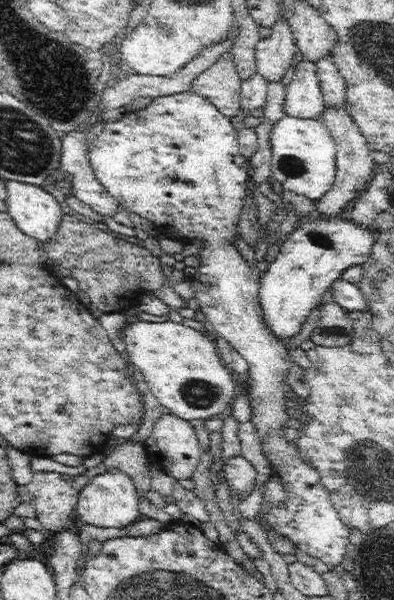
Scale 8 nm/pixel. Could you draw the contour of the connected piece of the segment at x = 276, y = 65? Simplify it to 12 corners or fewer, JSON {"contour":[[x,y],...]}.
{"contour":[[281,25],[255,46],[256,70],[280,80],[297,52]]}

